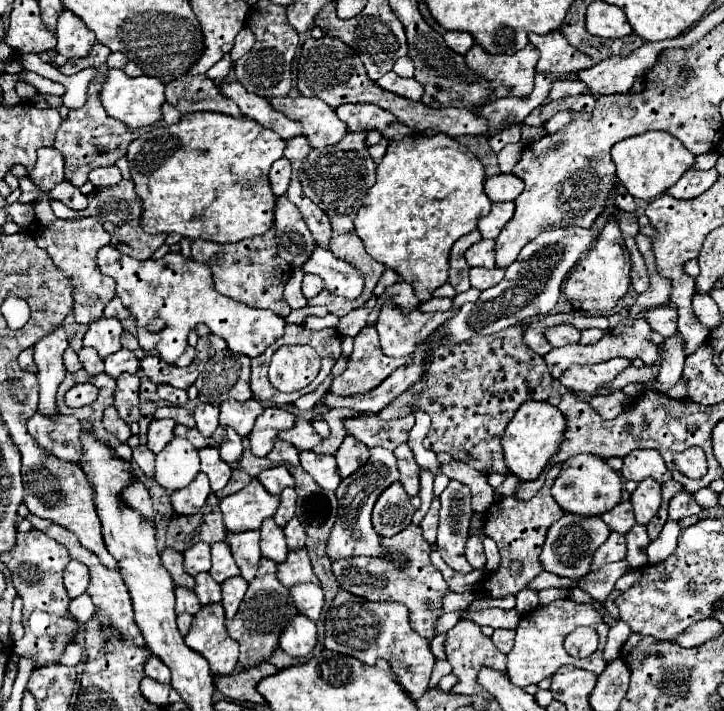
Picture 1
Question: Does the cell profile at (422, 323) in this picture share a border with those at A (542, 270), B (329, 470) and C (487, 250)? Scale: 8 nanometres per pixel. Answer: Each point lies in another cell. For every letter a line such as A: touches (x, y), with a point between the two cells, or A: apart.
A: touches (458, 311)
B: apart
C: apart

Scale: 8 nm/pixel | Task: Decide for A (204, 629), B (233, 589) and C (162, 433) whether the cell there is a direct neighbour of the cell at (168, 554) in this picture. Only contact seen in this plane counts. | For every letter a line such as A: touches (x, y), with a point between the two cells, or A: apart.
A: apart
B: apart
C: apart

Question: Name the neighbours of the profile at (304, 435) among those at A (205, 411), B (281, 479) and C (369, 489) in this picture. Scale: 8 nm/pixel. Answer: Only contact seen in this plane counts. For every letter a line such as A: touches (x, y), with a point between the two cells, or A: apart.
A: apart
B: apart
C: apart

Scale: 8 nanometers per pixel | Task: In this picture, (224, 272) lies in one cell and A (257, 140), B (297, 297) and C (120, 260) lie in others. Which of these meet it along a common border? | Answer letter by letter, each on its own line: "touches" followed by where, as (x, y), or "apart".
A: touches (232, 242)
B: touches (283, 291)
C: touches (229, 297)

